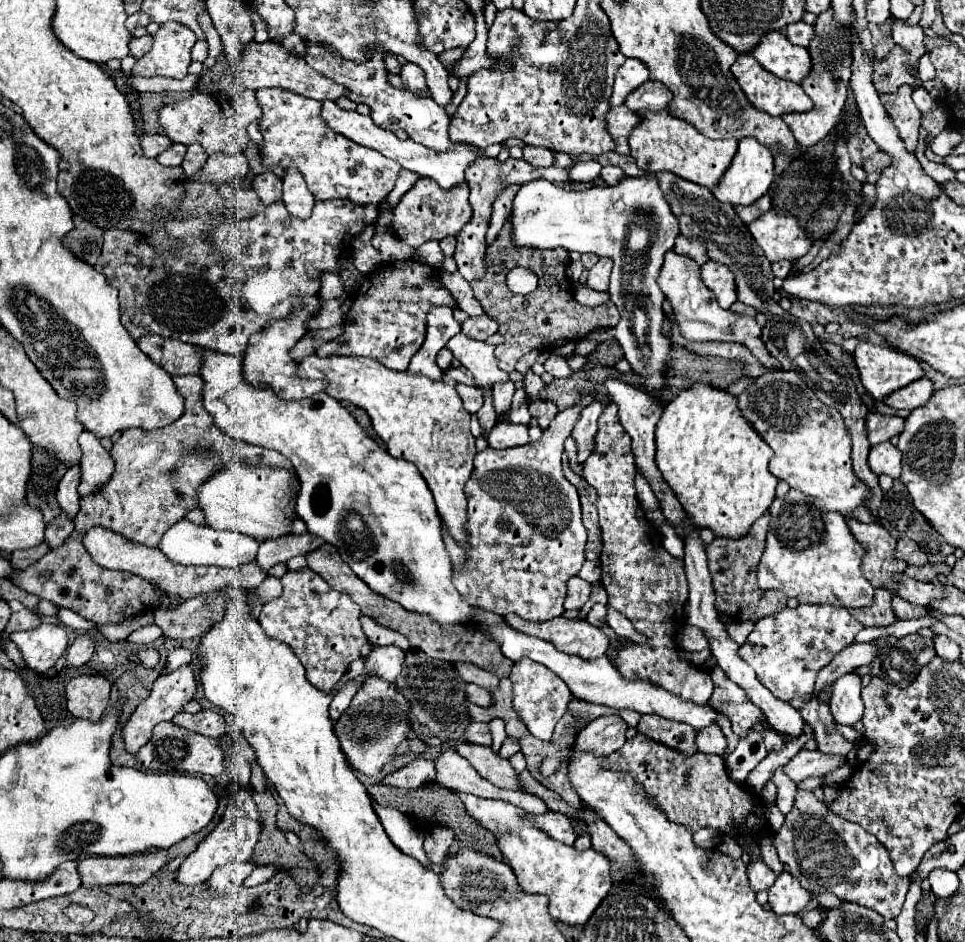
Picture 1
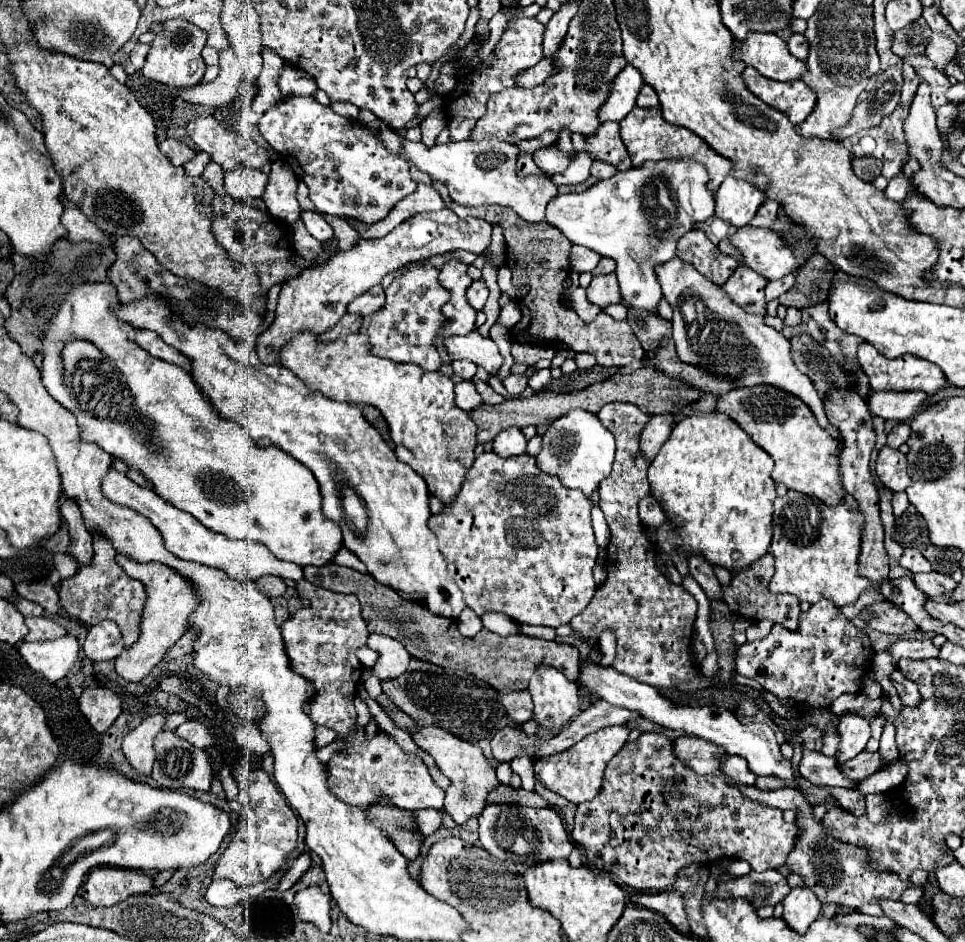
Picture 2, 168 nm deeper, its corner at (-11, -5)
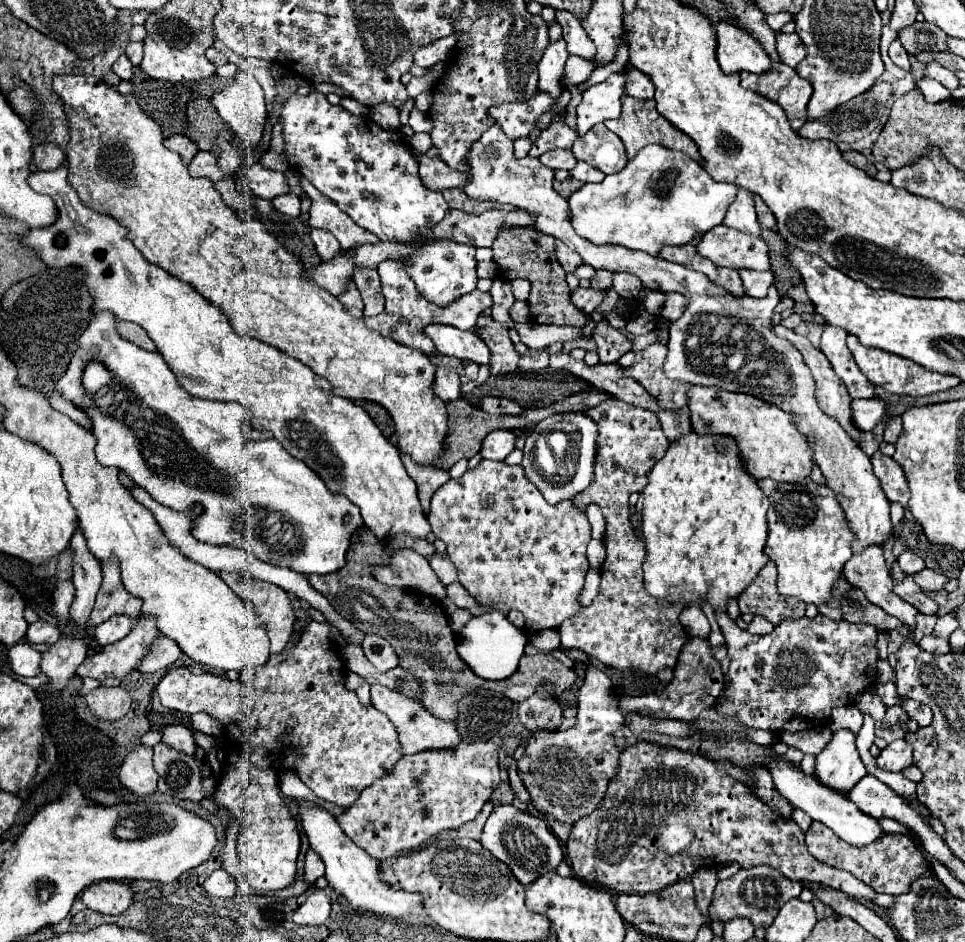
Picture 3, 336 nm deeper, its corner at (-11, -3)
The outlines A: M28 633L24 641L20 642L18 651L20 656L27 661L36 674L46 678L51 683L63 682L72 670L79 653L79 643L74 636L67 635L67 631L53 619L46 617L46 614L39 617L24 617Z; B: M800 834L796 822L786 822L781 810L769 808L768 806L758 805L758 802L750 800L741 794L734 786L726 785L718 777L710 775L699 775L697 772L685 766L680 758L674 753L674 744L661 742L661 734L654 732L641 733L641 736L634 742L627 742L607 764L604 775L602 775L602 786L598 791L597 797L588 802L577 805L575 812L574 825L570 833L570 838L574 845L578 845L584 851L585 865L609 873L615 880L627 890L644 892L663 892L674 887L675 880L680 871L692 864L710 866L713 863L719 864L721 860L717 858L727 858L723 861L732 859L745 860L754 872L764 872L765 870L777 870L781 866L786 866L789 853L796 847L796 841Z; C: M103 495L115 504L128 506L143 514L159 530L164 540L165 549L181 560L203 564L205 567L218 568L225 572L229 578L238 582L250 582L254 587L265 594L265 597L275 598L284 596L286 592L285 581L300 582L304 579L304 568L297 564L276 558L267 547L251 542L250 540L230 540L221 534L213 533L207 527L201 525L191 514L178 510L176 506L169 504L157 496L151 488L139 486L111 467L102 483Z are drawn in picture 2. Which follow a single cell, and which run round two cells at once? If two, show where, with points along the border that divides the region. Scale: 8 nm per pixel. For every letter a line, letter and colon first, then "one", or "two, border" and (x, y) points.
A: two, border (66, 635), (63, 634), (50, 640), (24, 641)
B: one
C: two, border (282, 580), (277, 575), (268, 574), (261, 575), (251, 582)

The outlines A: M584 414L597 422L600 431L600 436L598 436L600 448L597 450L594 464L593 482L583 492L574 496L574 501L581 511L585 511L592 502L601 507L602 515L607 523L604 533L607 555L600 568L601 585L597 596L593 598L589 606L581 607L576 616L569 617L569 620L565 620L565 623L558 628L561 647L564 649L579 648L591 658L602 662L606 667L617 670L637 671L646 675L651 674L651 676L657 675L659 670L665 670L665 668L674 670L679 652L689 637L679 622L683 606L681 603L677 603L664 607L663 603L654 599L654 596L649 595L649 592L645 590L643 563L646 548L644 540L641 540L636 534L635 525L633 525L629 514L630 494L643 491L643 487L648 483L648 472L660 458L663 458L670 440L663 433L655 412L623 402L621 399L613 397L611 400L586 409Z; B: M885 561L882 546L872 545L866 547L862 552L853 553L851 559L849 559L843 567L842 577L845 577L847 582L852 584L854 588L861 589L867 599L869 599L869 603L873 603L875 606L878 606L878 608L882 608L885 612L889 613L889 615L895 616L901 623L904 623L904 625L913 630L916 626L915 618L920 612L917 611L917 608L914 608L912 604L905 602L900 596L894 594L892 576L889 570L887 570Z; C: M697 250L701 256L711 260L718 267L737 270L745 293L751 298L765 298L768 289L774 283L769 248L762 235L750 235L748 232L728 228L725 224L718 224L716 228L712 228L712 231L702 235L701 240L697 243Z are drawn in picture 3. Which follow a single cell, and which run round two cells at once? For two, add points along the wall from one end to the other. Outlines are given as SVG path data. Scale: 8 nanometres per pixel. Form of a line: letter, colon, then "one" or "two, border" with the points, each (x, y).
A: one
B: one
C: two, border (738, 271), (741, 268), (770, 271)

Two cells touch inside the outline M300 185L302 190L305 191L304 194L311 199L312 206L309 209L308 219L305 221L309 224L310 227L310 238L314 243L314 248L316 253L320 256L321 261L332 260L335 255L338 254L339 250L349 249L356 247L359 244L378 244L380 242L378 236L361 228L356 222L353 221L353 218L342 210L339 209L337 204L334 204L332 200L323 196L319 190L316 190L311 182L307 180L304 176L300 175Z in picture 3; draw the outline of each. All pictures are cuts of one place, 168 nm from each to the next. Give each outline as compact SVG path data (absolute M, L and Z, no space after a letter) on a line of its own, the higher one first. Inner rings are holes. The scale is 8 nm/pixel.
M300 175L300 185L305 191L304 194L312 202L308 219L305 220L310 228L322 228L331 232L334 238L337 238L342 249L356 247L359 244L378 244L380 242L378 236L369 230L365 230L365 228L361 228L351 216L342 212L337 204L323 196L302 175Z
M310 228L310 238L321 261L332 260L342 250L337 238L322 228Z

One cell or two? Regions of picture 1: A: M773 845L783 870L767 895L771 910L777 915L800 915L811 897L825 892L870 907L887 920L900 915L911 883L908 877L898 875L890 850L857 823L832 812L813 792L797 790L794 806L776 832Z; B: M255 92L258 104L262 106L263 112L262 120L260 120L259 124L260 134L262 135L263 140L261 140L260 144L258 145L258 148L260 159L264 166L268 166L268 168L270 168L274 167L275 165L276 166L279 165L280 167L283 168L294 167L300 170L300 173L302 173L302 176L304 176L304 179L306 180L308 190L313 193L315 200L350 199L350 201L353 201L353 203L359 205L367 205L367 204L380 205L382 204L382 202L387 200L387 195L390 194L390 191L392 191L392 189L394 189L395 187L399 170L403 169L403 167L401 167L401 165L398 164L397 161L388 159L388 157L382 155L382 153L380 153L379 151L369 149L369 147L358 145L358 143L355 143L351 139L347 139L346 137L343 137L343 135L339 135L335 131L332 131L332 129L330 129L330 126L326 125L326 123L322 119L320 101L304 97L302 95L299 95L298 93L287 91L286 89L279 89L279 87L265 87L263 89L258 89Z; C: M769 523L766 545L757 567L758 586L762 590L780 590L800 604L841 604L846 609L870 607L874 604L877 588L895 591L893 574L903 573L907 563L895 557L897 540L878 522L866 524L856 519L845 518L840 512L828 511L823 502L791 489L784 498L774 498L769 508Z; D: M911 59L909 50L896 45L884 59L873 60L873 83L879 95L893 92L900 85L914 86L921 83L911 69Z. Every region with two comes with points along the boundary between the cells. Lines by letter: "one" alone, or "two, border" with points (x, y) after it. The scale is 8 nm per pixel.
A: two, border (782, 870), (788, 871), (812, 896)
B: one
C: two, border (847, 518), (845, 522), (851, 535), (864, 548), (860, 567), (877, 587)
D: one

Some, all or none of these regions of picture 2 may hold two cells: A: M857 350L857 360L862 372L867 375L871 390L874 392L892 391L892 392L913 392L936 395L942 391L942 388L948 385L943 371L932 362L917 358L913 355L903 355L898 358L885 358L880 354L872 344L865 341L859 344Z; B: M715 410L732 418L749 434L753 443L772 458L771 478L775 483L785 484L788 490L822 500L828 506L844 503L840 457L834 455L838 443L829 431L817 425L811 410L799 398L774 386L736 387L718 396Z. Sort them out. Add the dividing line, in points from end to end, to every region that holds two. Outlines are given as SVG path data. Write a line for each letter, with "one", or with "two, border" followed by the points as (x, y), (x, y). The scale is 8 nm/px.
A: one
B: one

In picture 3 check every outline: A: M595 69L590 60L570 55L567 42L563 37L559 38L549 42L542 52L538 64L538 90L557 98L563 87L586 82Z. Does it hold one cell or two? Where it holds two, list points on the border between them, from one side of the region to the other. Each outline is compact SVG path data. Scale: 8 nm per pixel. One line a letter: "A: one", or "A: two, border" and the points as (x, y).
A: two, border (570, 55), (563, 64), (563, 75), (559, 82), (562, 87)

